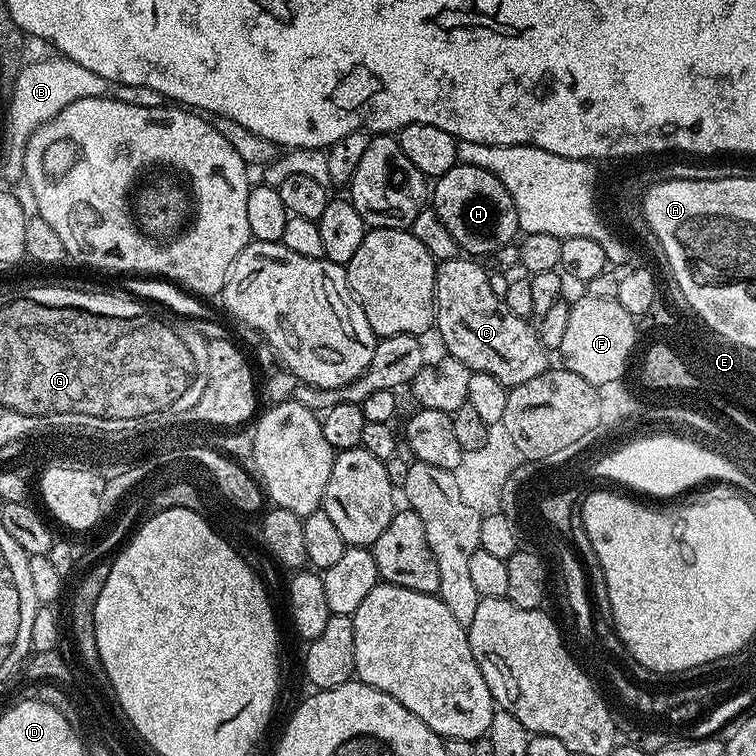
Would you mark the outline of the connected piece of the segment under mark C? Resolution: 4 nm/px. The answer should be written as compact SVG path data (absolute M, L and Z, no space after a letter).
M457 258L436 265L434 328L440 331L443 351L473 372L490 374L505 386L530 382L549 368L549 349L541 342L539 331L533 325L531 328L525 317L510 311L502 297L494 293L490 275L480 264L472 258Z

